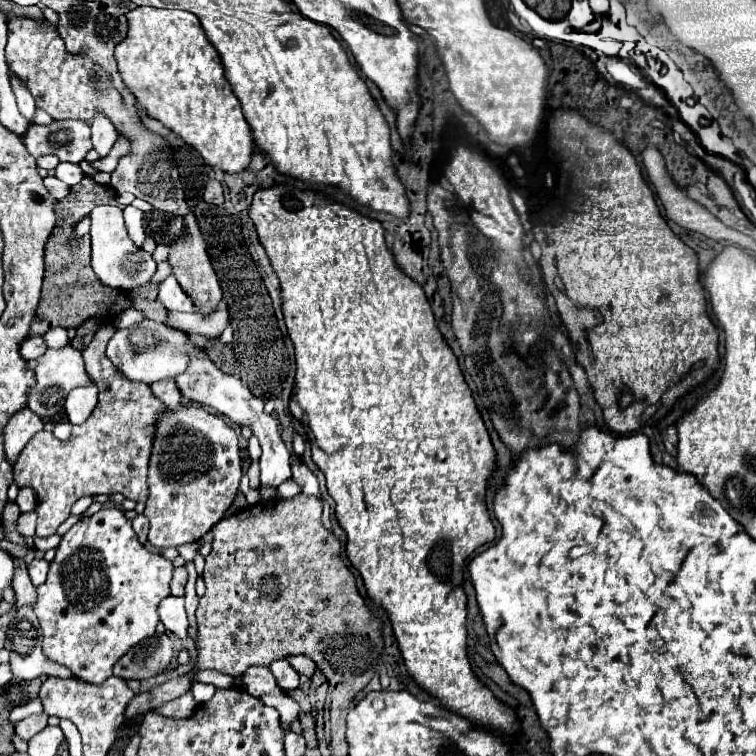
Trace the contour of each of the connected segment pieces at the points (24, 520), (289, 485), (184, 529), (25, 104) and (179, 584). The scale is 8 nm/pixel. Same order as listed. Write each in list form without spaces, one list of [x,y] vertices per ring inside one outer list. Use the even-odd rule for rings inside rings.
[[[26,513],[26,515],[20,515],[18,519],[18,533],[22,537],[32,537],[34,535],[34,527],[36,527],[36,513]]]
[[[288,479],[288,481],[284,481],[282,485],[276,487],[276,497],[278,497],[278,499],[290,499],[290,497],[294,497],[294,495],[298,495],[298,493],[300,493],[300,491],[298,491],[298,485],[292,483],[292,479]]]
[[[188,405],[162,411],[156,419],[148,465],[148,499],[144,509],[150,521],[148,543],[162,549],[200,541],[224,517],[224,511],[236,497],[240,477],[238,437],[222,417]]]
[[[10,73],[10,83],[12,83],[12,89],[14,89],[14,95],[16,95],[16,101],[18,101],[18,109],[20,113],[28,119],[30,125],[34,125],[34,111],[36,111],[36,103],[34,103],[34,97],[30,95],[28,89],[24,89],[18,81],[18,77],[14,73]]]
[[[176,567],[176,569],[174,569],[174,577],[172,577],[172,581],[170,581],[170,593],[176,595],[176,597],[182,597],[182,595],[184,595],[186,579],[188,579],[186,569],[184,569],[184,567]]]

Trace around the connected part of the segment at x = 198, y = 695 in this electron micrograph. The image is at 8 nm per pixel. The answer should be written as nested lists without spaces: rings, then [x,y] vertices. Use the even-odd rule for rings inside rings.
[[[194,683],[192,687],[192,693],[194,693],[194,699],[198,703],[206,703],[206,699],[212,699],[214,695],[214,685],[206,685],[206,683]]]

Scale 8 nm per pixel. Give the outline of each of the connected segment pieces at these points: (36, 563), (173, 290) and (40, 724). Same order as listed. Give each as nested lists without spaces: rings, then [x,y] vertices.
[[[34,559],[28,565],[28,573],[30,573],[30,579],[32,579],[34,585],[42,585],[46,581],[46,575],[48,575],[48,561]]]
[[[172,275],[160,283],[158,299],[170,311],[198,311],[198,307],[190,299],[190,295],[186,295],[186,291],[182,291],[182,287],[178,287],[178,281]]]
[[[46,713],[26,717],[26,719],[22,719],[22,721],[18,721],[18,723],[14,725],[14,731],[16,731],[16,735],[18,735],[20,739],[28,741],[28,739],[32,739],[36,733],[40,733],[40,731],[46,727],[46,719],[48,719]]]

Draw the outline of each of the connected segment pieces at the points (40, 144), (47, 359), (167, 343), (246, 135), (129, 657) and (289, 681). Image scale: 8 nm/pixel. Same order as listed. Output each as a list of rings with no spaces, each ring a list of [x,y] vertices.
[[[52,121],[52,125],[28,127],[24,145],[34,157],[52,153],[60,161],[80,163],[92,149],[90,125],[86,121]]]
[[[64,345],[60,349],[48,349],[38,361],[28,363],[28,367],[34,371],[36,375],[36,385],[32,387],[32,393],[28,397],[28,409],[32,409],[36,415],[44,417],[54,417],[58,411],[62,411],[62,403],[68,397],[68,393],[76,387],[86,387],[90,385],[90,377],[84,369],[84,359],[82,353],[72,347],[72,345]]]
[[[142,319],[126,329],[118,329],[116,335],[110,339],[106,355],[114,363],[114,367],[132,381],[142,381],[146,385],[164,381],[164,379],[176,379],[180,373],[186,371],[190,359],[194,355],[202,355],[204,349],[198,347],[188,333],[166,327],[164,323],[156,323],[150,319]]]
[[[136,7],[128,15],[128,35],[116,47],[116,61],[124,83],[132,89],[140,105],[152,119],[158,119],[164,127],[180,135],[188,145],[192,145],[204,159],[206,165],[222,169],[226,173],[242,173],[252,157],[254,139],[250,125],[244,119],[238,97],[234,95],[230,83],[224,77],[224,65],[206,39],[202,25],[194,13],[180,9],[154,9],[154,7]]]
[[[154,633],[142,639],[114,665],[114,675],[120,679],[150,679],[166,671],[172,661],[172,641],[166,633]]]
[[[278,659],[270,665],[270,671],[274,673],[274,679],[278,683],[278,687],[282,687],[284,691],[296,689],[298,687],[298,673],[290,667],[290,663],[286,659]]]

